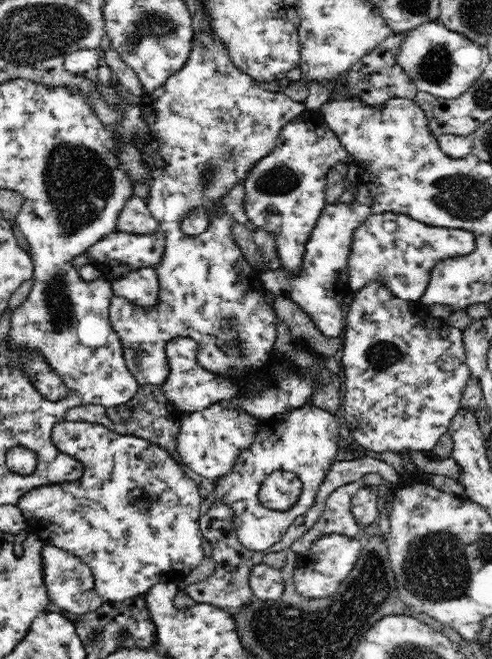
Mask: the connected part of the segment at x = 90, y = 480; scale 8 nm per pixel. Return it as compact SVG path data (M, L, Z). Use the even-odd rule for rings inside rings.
M63 420L51 432L54 446L64 455L84 465L84 472L75 484L44 485L25 492L16 504L27 520L29 533L46 545L67 550L80 558L93 572L95 590L105 601L124 601L158 583L176 584L200 565L203 553L203 535L199 526L205 501L200 497L194 475L189 473L161 446L145 438L118 434L112 428L96 422ZM154 445L158 466L150 468L142 460L142 450Z

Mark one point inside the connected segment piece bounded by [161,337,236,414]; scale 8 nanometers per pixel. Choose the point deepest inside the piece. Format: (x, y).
(189, 387)

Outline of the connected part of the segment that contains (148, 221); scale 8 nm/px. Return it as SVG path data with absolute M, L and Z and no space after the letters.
M132 194L118 214L116 230L128 234L152 234L159 231L159 224L146 201Z

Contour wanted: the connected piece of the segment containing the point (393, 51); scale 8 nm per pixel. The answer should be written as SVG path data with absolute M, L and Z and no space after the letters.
M393 34L380 42L379 46L367 56L364 56L350 70L346 70L345 74L340 74L334 81L328 83L310 83L306 78L302 78L306 88L310 90L308 98L305 101L305 108L310 110L320 109L322 104L327 103L331 98L357 98L358 100L369 103L370 106L378 106L383 104L391 97L406 98L413 100L419 92L411 78L406 75L406 71L396 62L399 47L402 45L406 34Z

